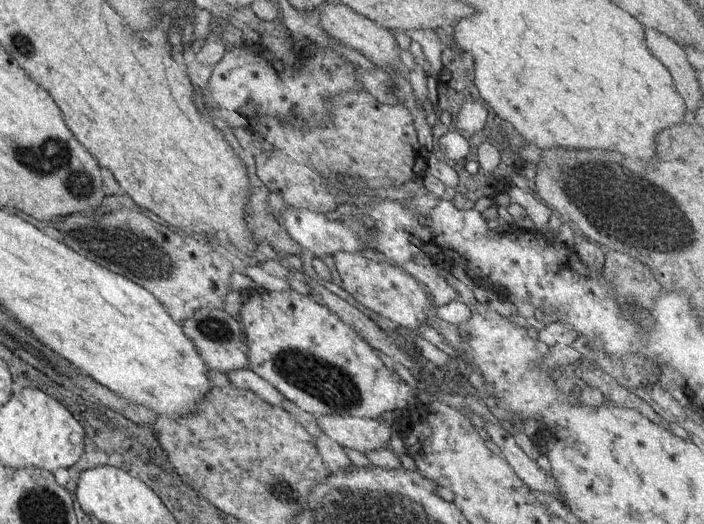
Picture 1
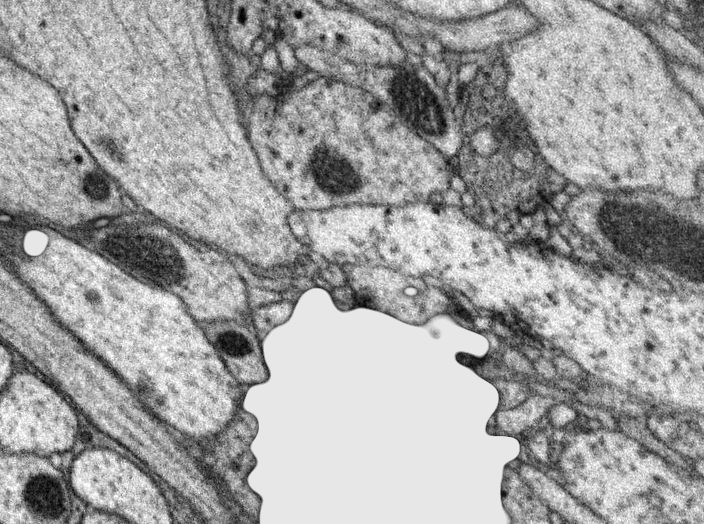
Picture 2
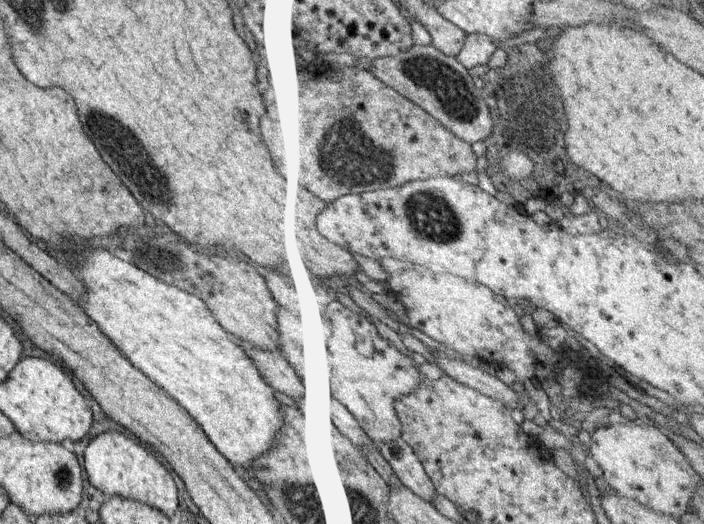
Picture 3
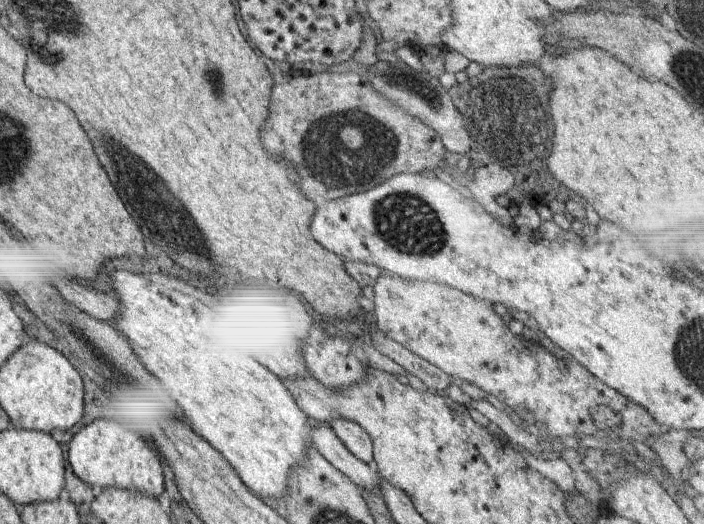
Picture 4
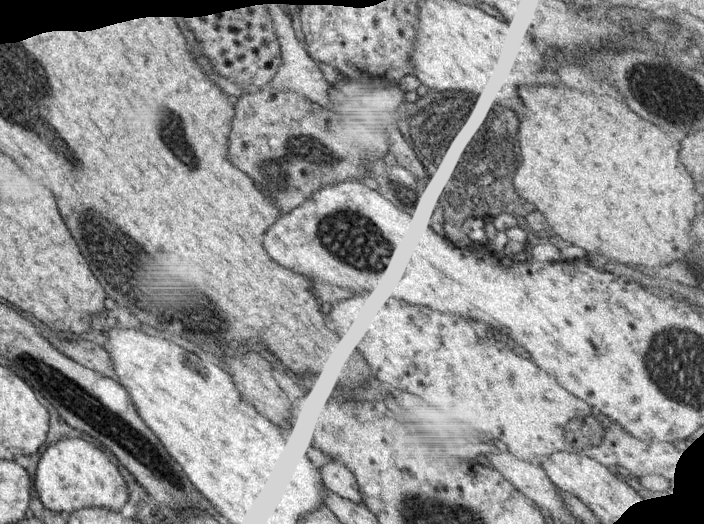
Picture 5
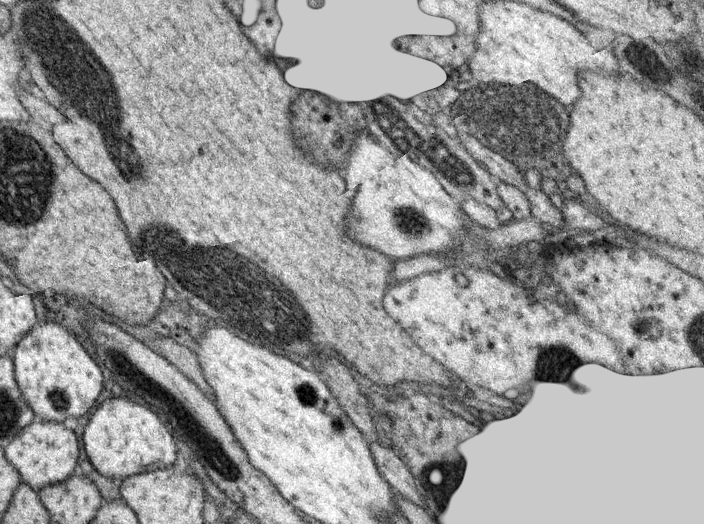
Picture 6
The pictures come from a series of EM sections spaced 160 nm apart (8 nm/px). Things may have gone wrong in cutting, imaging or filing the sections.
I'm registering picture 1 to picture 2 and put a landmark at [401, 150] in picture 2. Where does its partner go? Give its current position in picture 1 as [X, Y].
[380, 132]

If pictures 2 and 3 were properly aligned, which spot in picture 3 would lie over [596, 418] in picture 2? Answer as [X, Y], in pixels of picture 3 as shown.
[621, 406]

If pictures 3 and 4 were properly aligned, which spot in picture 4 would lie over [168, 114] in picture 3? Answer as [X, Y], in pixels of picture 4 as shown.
[162, 118]

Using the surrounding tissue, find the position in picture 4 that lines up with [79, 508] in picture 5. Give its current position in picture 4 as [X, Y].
[114, 472]

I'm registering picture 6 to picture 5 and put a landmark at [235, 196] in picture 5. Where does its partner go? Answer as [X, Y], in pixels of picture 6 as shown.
[284, 183]

